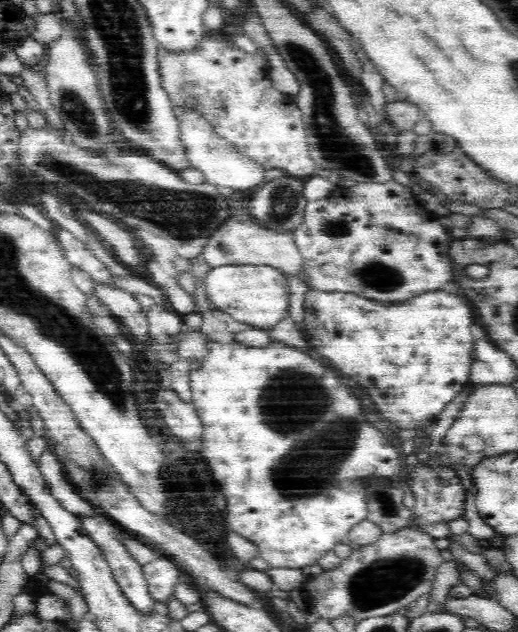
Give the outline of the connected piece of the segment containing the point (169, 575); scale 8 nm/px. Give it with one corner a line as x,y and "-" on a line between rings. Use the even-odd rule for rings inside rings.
156,558
142,567
148,591
156,602
167,603
175,596
175,585
179,582
180,570
167,558

